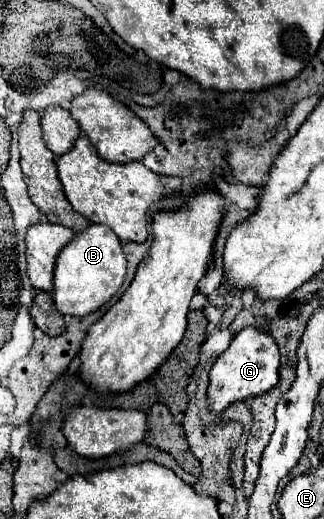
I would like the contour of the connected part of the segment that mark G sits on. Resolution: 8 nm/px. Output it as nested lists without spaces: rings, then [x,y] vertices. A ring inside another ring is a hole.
[[[252,327],[242,329],[232,339],[230,347],[216,359],[210,371],[210,385],[206,391],[208,413],[212,417],[218,417],[238,401],[246,401],[250,397],[268,393],[278,383],[278,367],[280,367],[280,355],[274,339],[268,333],[262,333]]]

